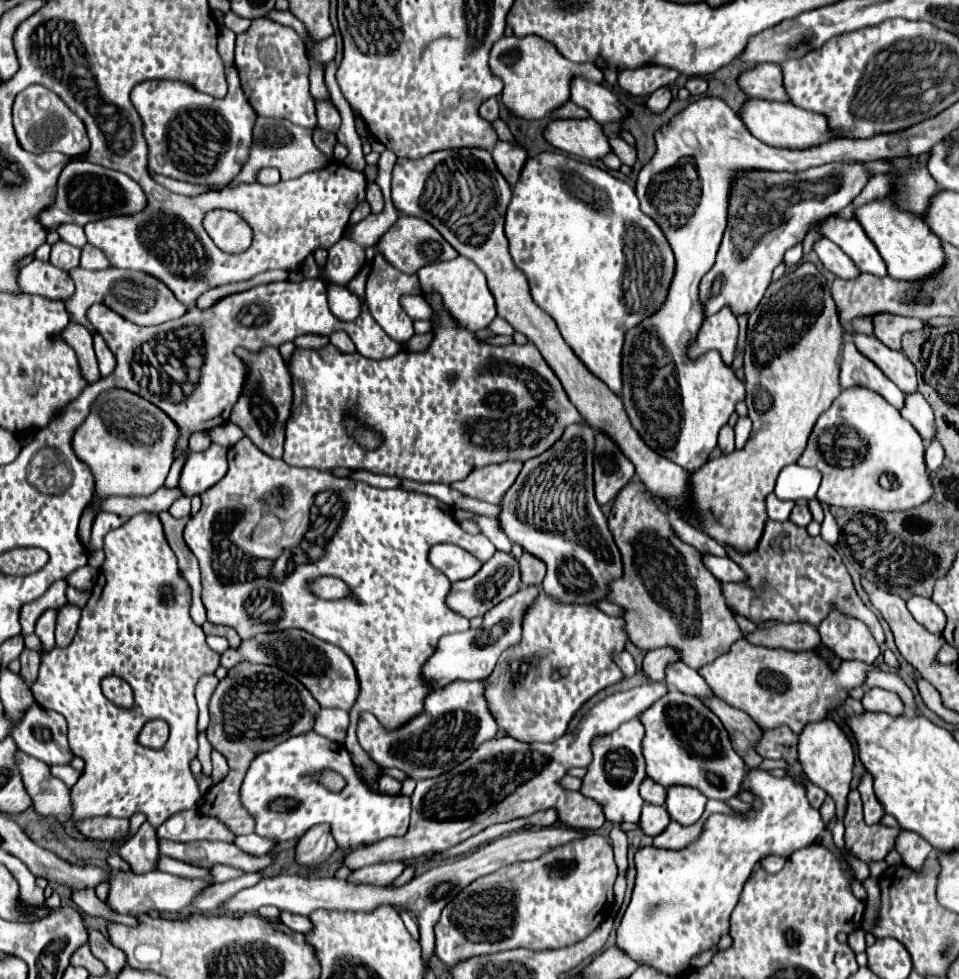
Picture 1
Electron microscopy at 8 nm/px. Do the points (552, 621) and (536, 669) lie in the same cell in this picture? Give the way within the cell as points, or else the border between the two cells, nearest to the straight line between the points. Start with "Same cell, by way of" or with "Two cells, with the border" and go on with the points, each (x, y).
Same cell, by way of (552, 657)

